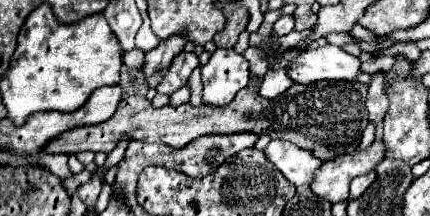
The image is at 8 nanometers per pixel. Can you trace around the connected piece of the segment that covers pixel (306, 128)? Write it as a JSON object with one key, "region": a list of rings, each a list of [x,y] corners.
{"region":[[[312,82],[308,86],[292,84],[284,94],[274,100],[258,96],[250,88],[242,88],[236,98],[226,106],[192,106],[190,102],[182,106],[162,106],[154,108],[142,94],[126,94],[118,104],[116,114],[102,124],[80,126],[66,130],[52,138],[42,152],[46,154],[78,154],[82,150],[92,152],[112,152],[122,138],[138,142],[162,142],[174,146],[176,150],[190,144],[192,140],[206,134],[236,134],[236,132],[254,132],[258,136],[268,134],[270,138],[280,138],[296,144],[298,148],[310,150],[320,160],[330,160],[340,154],[354,152],[360,144],[362,132],[368,126],[366,112],[366,84],[360,82]]]}

